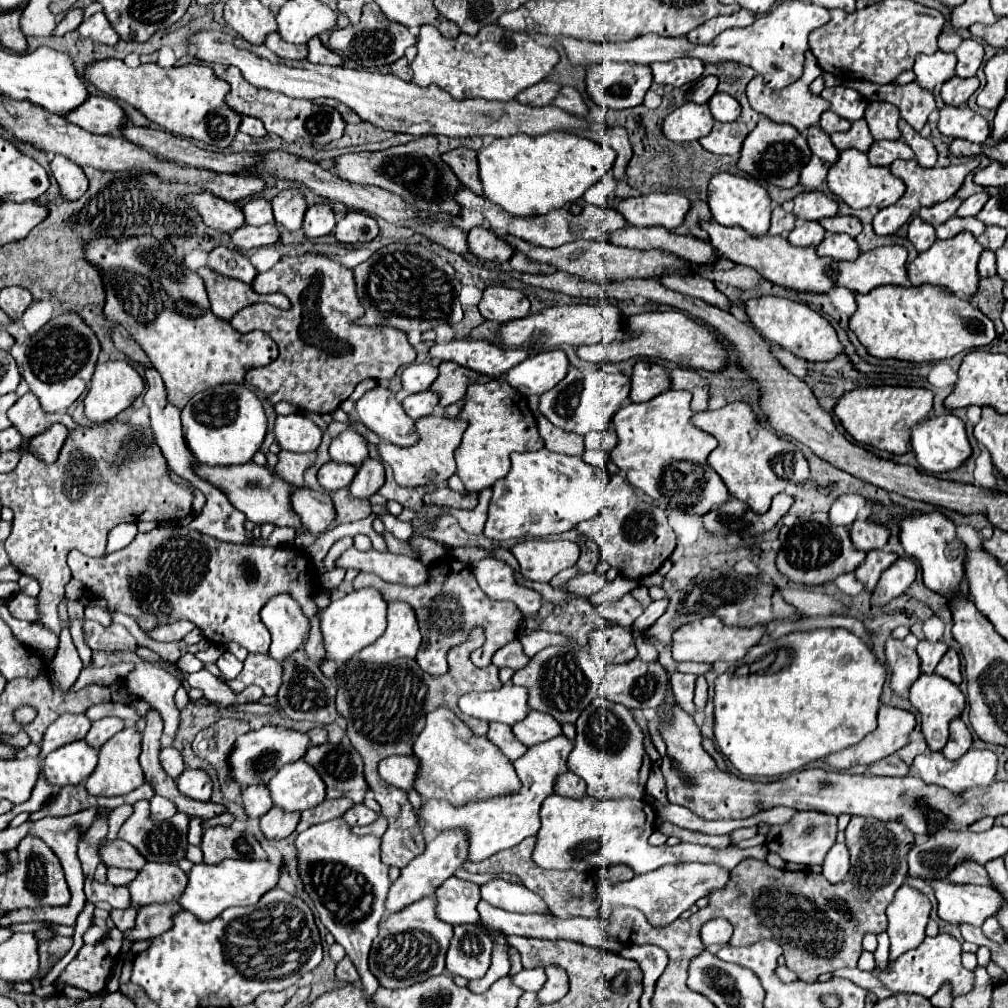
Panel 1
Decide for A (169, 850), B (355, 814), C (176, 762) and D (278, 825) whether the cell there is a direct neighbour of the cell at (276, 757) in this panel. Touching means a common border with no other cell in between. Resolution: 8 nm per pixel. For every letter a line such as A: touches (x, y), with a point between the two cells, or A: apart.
A: apart
B: apart
C: apart
D: apart

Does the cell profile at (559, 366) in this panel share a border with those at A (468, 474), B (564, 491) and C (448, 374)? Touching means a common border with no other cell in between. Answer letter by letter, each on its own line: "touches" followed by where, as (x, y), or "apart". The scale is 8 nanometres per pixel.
A: touches (514, 388)
B: apart
C: apart

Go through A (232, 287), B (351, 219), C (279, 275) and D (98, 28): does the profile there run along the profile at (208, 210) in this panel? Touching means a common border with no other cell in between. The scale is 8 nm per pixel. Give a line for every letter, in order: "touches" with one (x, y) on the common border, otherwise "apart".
A: apart
B: apart
C: apart
D: apart

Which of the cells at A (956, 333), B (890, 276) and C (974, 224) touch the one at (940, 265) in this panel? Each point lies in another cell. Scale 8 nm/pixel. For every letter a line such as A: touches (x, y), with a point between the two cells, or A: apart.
A: touches (943, 287)
B: touches (908, 275)
C: touches (956, 234)

